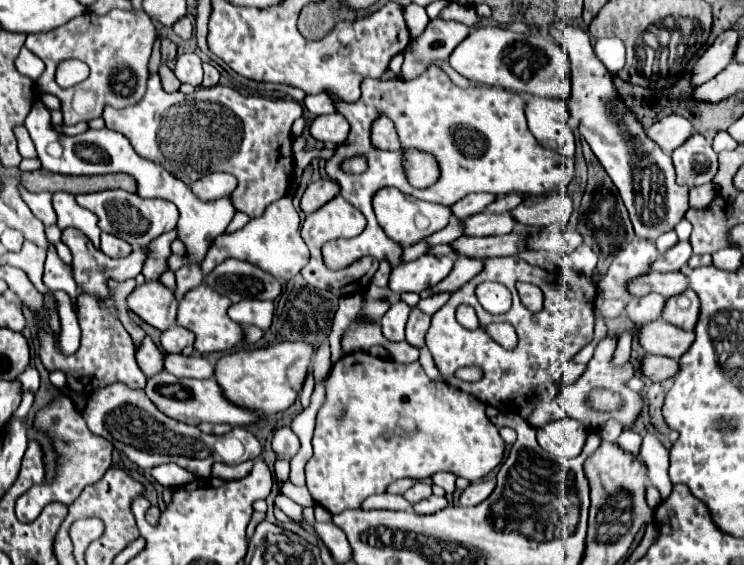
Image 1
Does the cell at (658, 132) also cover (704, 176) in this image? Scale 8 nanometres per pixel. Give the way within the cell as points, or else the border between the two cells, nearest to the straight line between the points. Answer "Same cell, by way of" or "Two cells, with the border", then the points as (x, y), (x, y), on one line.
Two cells, with the border (671, 155), (676, 148), (685, 144), (685, 141), (688, 141), (689, 137), (692, 137), (693, 133), (695, 133)

